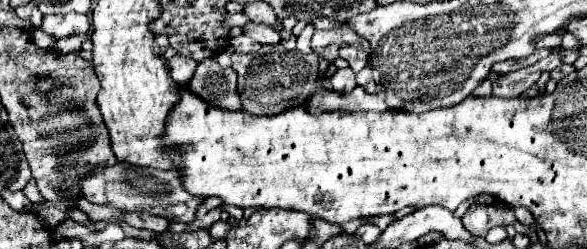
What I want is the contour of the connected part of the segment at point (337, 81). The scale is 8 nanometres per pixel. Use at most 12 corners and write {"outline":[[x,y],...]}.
{"outline":[[349,67],[337,69],[331,89],[341,95],[351,93],[355,73]]}

